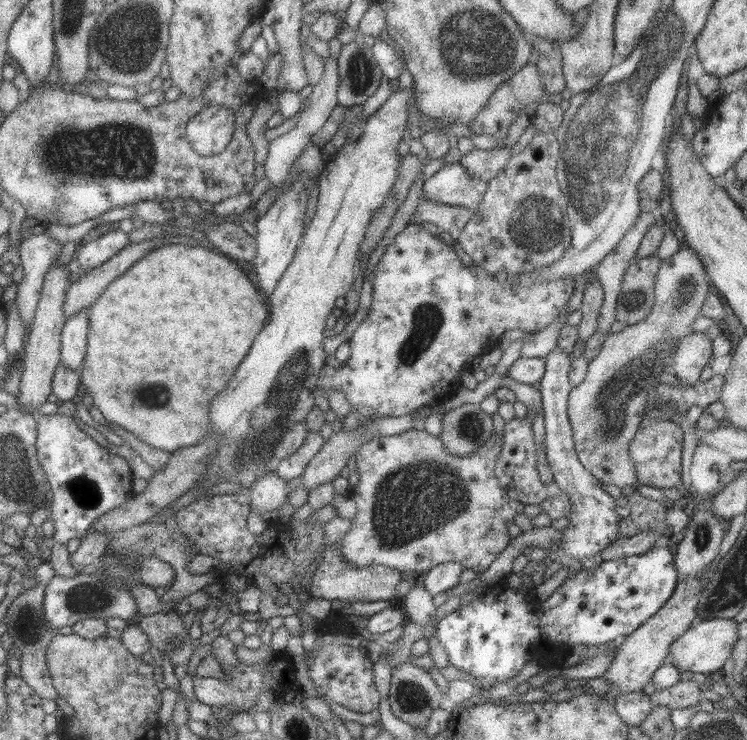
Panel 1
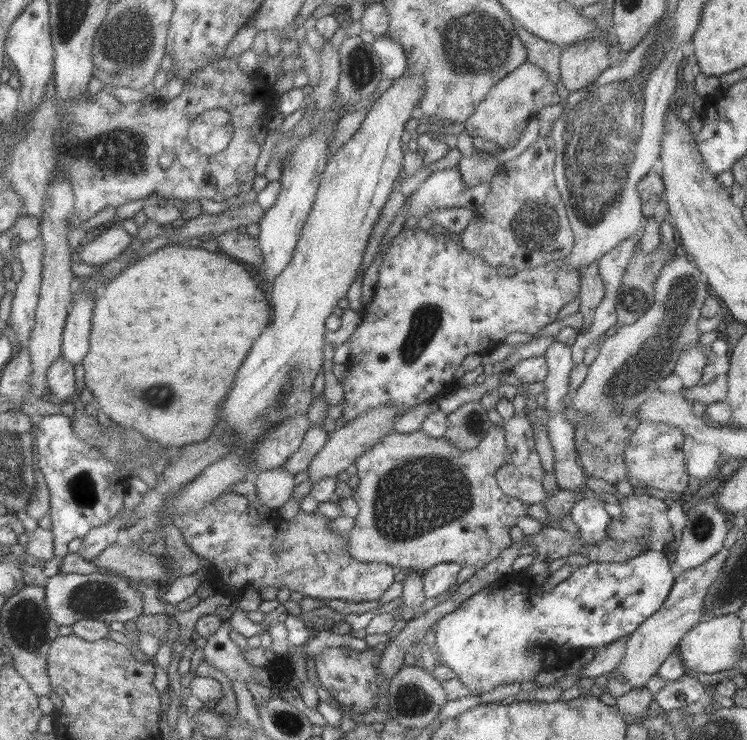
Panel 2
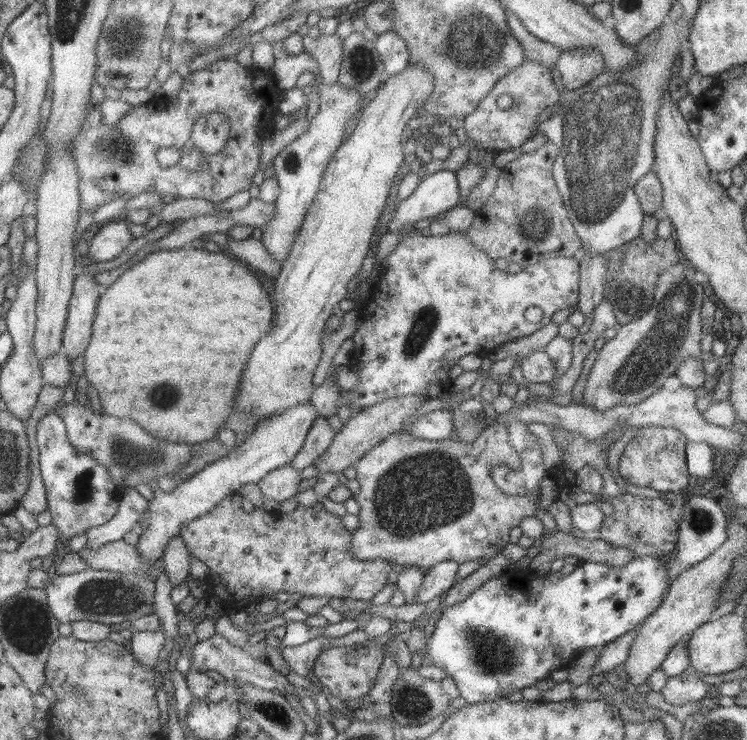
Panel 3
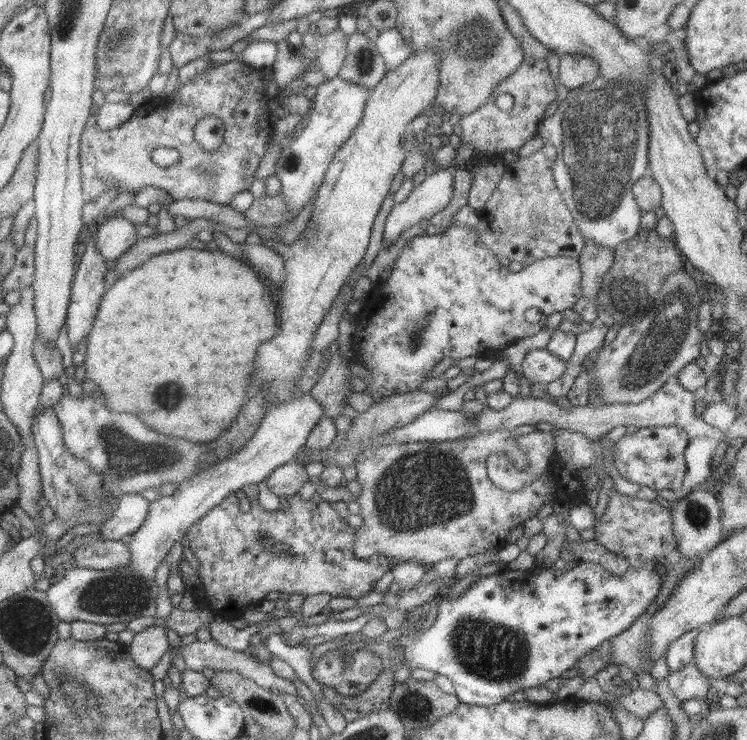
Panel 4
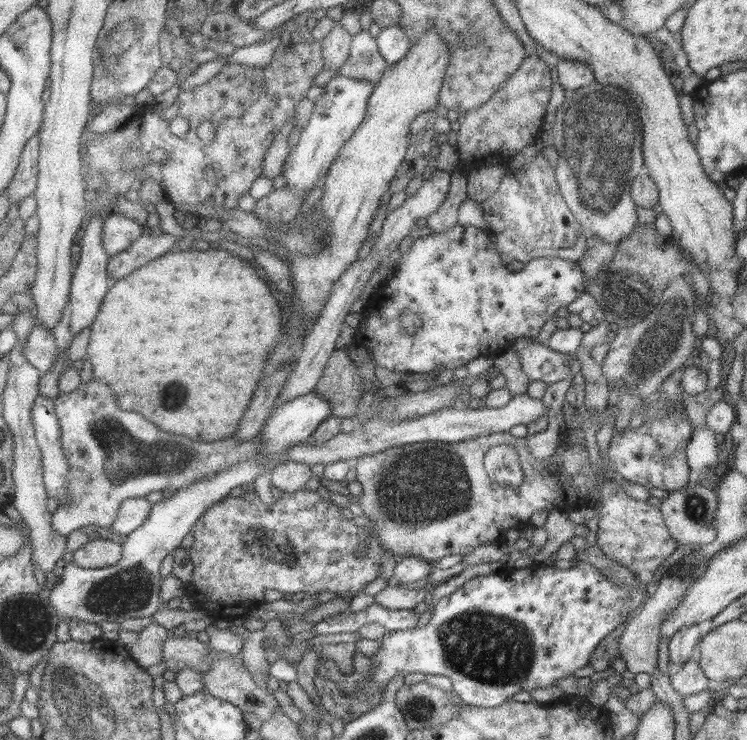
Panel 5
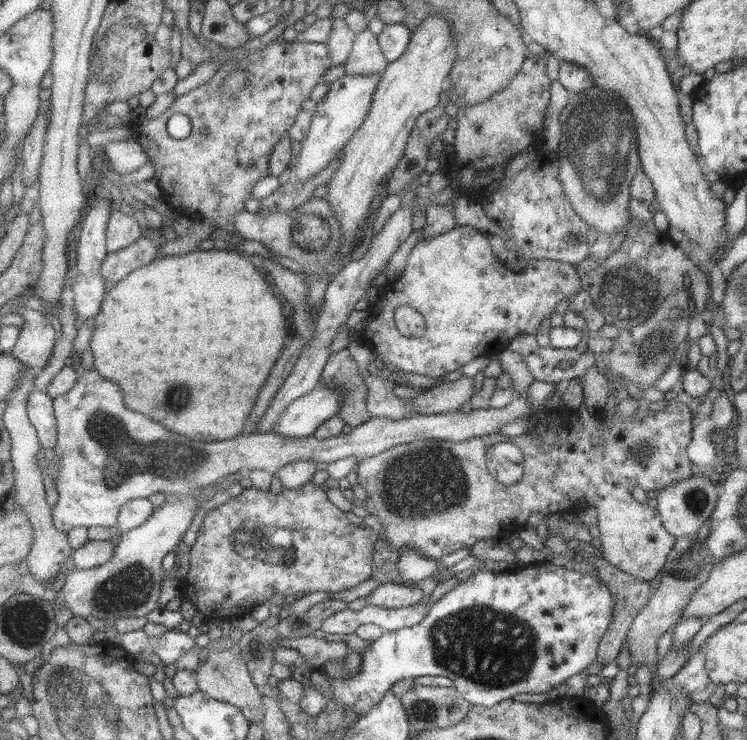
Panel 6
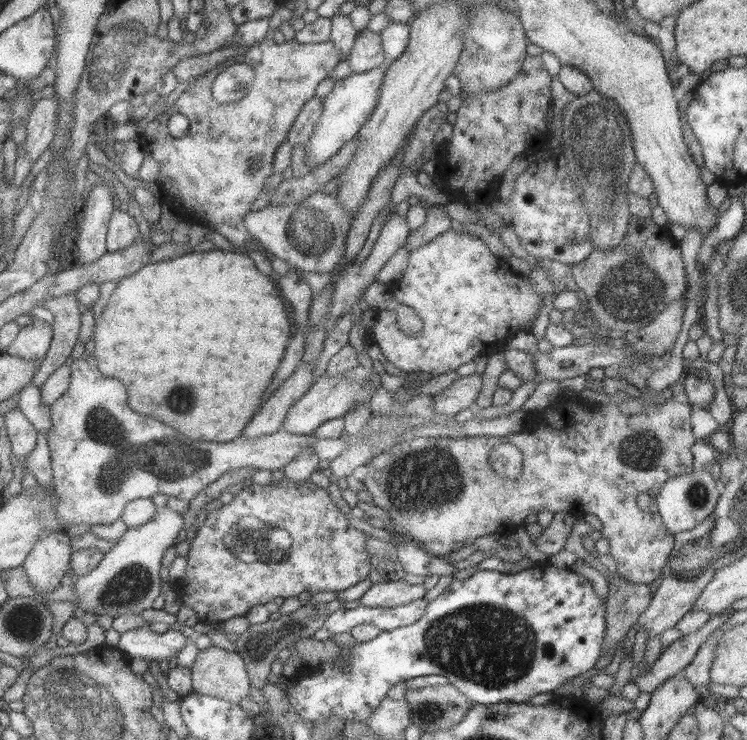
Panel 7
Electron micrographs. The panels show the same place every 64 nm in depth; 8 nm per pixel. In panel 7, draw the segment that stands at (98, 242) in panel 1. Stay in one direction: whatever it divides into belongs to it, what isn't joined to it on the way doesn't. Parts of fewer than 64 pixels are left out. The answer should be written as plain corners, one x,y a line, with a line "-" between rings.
116,206
108,222
106,252
115,252
127,248
138,240
139,236
135,219

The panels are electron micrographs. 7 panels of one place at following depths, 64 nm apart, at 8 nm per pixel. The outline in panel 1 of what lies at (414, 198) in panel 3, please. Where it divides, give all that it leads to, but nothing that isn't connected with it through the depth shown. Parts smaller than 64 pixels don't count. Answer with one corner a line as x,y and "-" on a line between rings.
447,163
433,176
425,177
420,198
473,211
481,203
487,184
483,179
469,177
461,163

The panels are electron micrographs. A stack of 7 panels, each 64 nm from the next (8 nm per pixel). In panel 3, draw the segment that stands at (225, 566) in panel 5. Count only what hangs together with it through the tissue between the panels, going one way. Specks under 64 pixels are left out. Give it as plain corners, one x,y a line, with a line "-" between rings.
237,492
223,497
211,510
179,525
179,538
189,554
200,560
209,570
204,581
209,586
206,597
221,600
224,614
231,614
243,608
245,596
265,598
279,590
288,594
298,592
300,596
330,596
347,600
368,601
387,582
389,572
396,567
387,560
361,561
353,558
351,552
351,531
345,530
341,517
328,513
319,499
311,507
297,504
289,513
267,512
254,507
251,513
241,509
241,497

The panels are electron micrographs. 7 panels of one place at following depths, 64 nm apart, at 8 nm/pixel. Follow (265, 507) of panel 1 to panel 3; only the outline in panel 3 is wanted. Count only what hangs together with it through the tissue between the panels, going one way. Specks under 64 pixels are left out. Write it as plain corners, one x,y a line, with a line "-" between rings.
290,463
269,471
257,481
260,494
279,503
296,496
301,481
300,473

